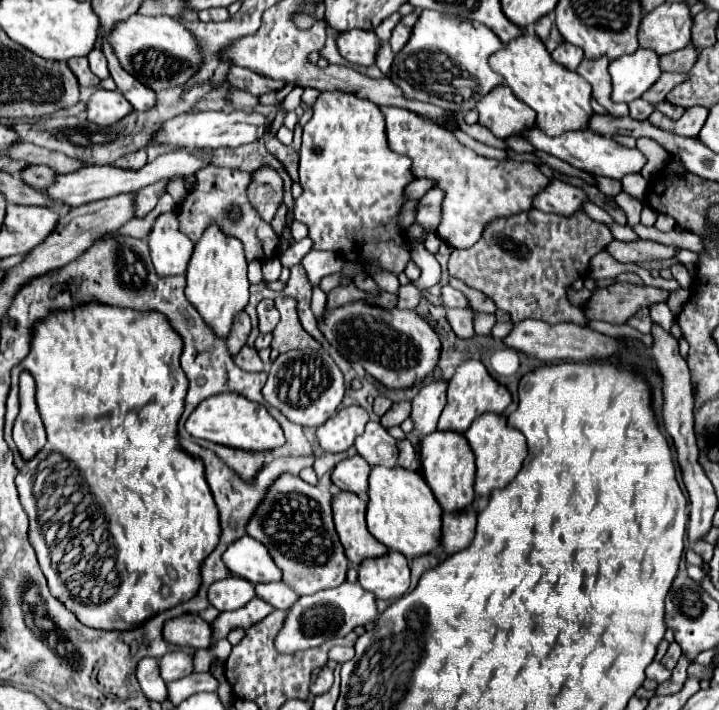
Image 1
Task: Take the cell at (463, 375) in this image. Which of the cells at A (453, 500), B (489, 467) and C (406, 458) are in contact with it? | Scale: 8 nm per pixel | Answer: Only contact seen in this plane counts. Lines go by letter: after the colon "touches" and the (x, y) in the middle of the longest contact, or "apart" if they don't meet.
A: touches (450, 432)
B: touches (481, 415)
C: apart

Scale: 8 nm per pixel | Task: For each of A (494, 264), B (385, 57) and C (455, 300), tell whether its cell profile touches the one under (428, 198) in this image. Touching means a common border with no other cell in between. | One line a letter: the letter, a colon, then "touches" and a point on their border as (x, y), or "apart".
A: apart
B: apart
C: apart

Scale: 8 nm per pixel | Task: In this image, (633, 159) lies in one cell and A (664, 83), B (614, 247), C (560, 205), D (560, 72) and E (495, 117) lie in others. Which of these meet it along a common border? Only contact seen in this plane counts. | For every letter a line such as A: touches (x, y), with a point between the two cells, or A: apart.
A: apart
B: apart
C: apart
D: touches (559, 133)
E: touches (527, 126)

